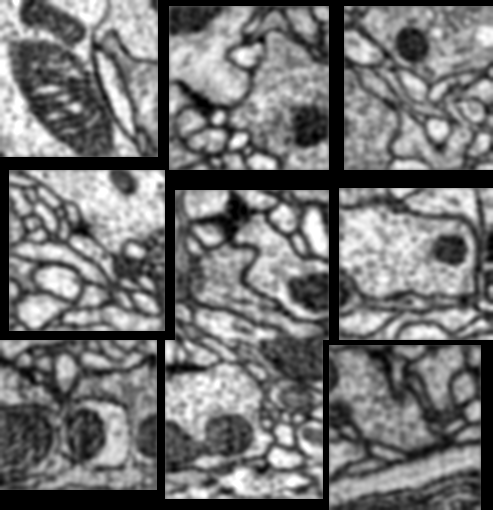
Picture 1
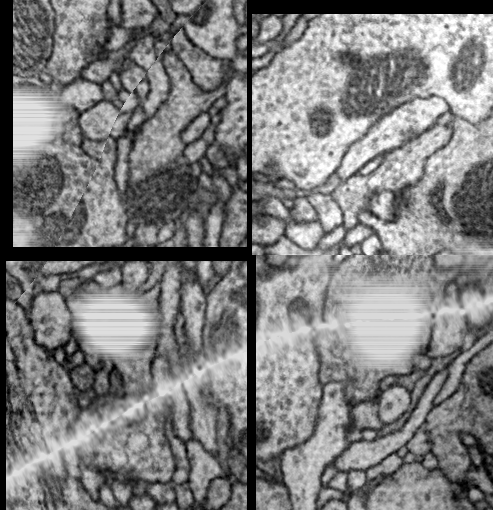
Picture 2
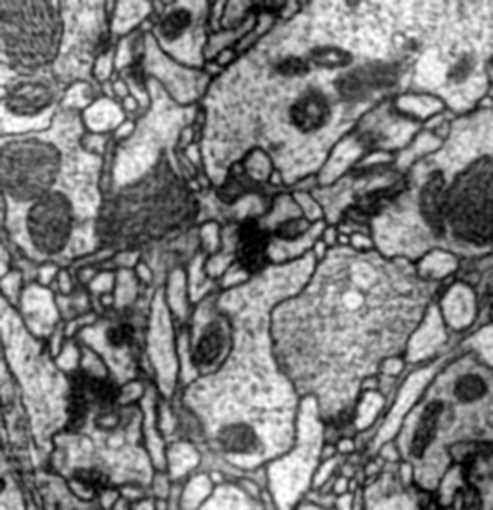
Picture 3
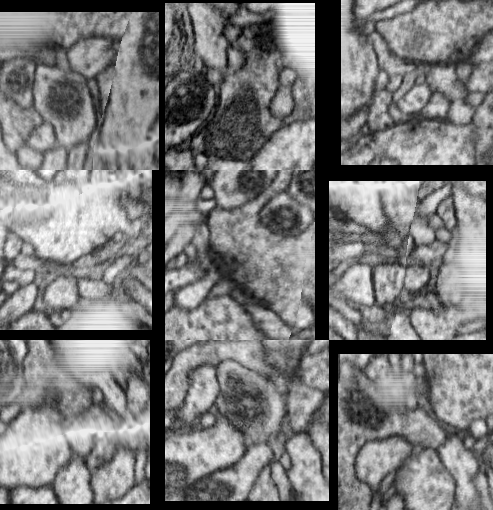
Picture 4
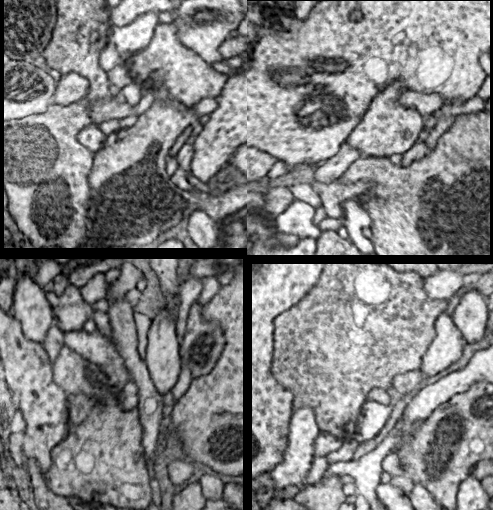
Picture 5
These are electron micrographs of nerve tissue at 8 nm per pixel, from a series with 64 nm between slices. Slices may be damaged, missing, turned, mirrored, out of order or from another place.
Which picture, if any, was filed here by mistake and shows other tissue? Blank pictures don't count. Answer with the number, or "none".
4

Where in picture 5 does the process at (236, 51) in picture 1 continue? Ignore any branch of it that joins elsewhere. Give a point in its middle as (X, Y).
(441, 286)

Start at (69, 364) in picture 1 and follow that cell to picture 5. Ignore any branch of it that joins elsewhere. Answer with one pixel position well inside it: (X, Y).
(72, 87)

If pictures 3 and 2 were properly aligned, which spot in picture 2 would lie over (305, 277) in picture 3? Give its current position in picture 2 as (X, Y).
(321, 272)

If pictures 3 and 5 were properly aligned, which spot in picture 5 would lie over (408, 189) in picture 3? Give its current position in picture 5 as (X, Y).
(408, 194)

